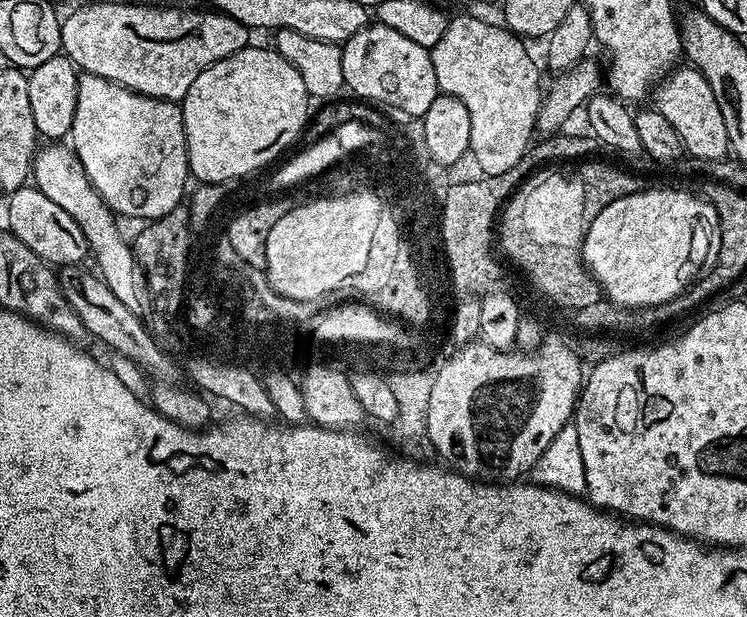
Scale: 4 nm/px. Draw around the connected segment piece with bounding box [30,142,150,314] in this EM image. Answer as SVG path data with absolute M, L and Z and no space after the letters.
M64 142L45 143L32 158L30 176L39 192L46 194L50 202L58 202L58 206L62 206L62 210L66 210L66 214L70 214L70 218L78 222L88 243L91 259L96 259L95 271L106 282L106 286L114 290L114 298L118 298L118 302L122 302L131 312L143 313L143 308L150 304L146 278L136 267L129 241L123 240L116 229L117 217L108 203L94 190L71 147Z

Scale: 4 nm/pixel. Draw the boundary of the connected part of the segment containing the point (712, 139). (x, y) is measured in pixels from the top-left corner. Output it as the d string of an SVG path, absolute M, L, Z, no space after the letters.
M677 66L656 85L654 89L654 108L674 126L678 137L684 143L685 153L696 156L697 161L718 160L729 155L726 122L722 119L722 110L718 110L718 98L710 90L710 82L697 68Z

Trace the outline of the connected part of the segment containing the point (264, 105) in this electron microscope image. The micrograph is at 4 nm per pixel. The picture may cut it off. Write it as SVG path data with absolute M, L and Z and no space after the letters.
M249 46L230 54L230 58L214 62L194 78L194 86L190 86L182 101L189 173L195 179L197 176L200 184L228 184L239 176L248 176L266 167L271 160L279 161L305 131L310 119L308 104L310 97L298 70L294 70L294 66L271 47Z

